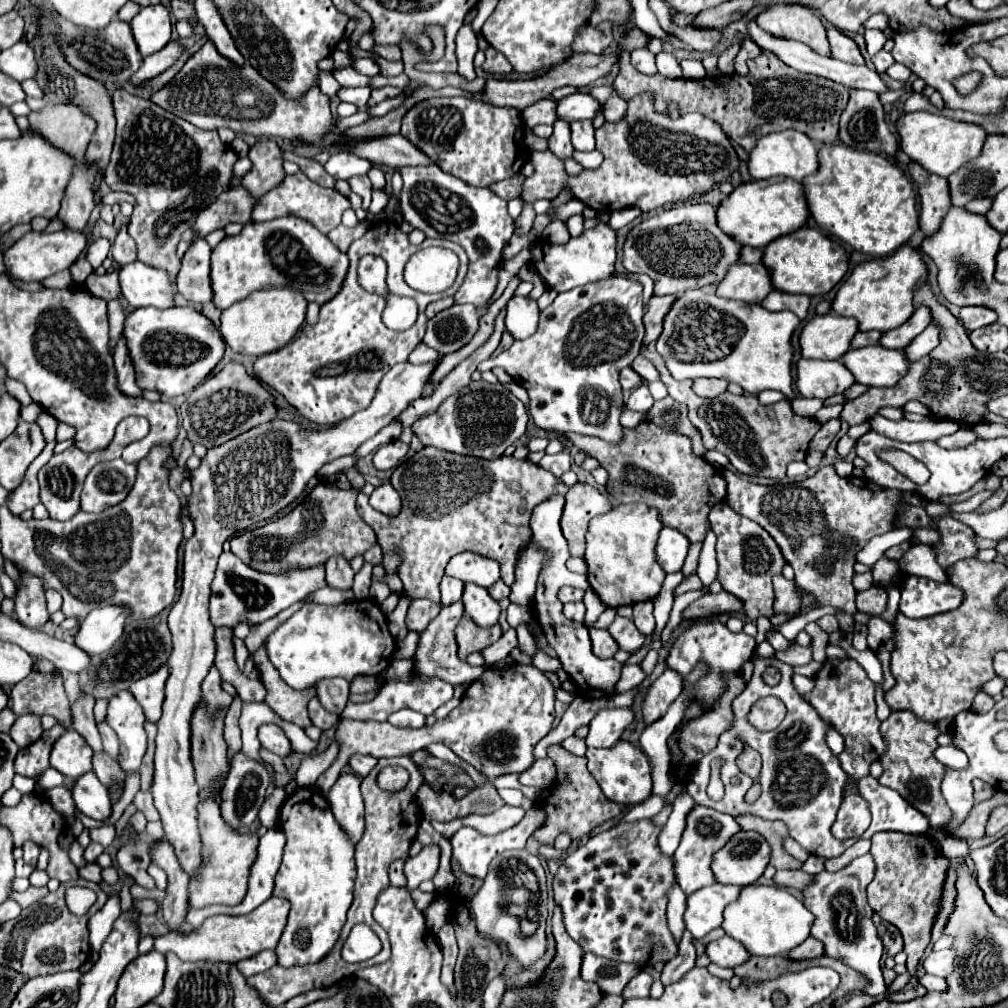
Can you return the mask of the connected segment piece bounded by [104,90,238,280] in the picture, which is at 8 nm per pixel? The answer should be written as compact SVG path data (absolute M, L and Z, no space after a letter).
M114 90L112 106L118 126L116 126L116 140L104 182L108 184L110 190L128 192L138 202L128 224L128 234L134 238L138 246L138 260L152 268L160 268L168 272L170 280L176 280L176 274L180 270L180 258L176 256L176 246L182 234L196 222L196 216L210 202L214 202L222 190L230 188L238 154L232 150L232 146L220 140L218 132L200 130L194 124L162 110L152 100L138 98L126 90Z

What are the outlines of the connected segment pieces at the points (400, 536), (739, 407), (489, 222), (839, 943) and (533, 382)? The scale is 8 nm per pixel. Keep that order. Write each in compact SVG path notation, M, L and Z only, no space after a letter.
M422 448L412 458L406 458L400 466L396 466L390 482L402 498L402 510L398 516L388 516L374 510L369 504L369 496L362 492L357 496L356 510L364 518L364 522L374 528L378 544L382 546L384 552L386 548L398 548L402 552L404 562L400 568L400 580L404 582L404 592L412 598L428 598L434 602L440 602L440 580L444 576L444 568L448 560L464 550L472 550L482 556L494 558L500 564L500 578L508 586L512 586L518 550L530 536L528 520L532 508L554 492L560 494L568 492L562 480L542 470L540 466L532 464L530 460L518 460L514 456L482 460L474 456L444 452L438 448Z
M640 350L640 354L656 366L656 370L660 372L660 380L668 388L668 394L676 402L682 402L688 406L688 418L700 430L704 446L726 454L730 458L730 464L740 474L780 480L786 476L788 462L806 458L808 444L822 424L814 418L804 418L804 416L794 414L788 400L762 406L756 396L750 396L750 394L734 396L730 392L724 392L712 400L702 400L694 396L690 388L692 382L676 382L670 376L670 372L666 372L666 366L662 364L662 358L658 356L656 350Z
M430 164L430 166L404 166L404 168L398 168L398 170L400 170L402 178L404 178L404 188L402 188L402 198L400 198L402 218L412 228L422 230L428 238L434 236L434 238L446 238L446 240L458 242L466 250L466 254L470 258L468 274L466 274L462 286L458 288L458 292L456 292L456 304L474 304L476 308L484 306L488 302L488 298L496 290L502 248L508 244L508 240L514 234L514 220L510 216L506 218L506 200L500 198L498 194L494 194L490 188L470 186L470 184L442 172L434 164Z
M864 854L850 862L846 868L838 872L820 872L812 878L812 882L802 890L806 908L814 914L812 938L824 944L824 954L836 960L842 960L846 966L862 972L872 984L864 990L864 994L880 996L886 992L886 984L882 978L880 958L882 958L882 940L872 922L872 908L866 900L866 886L874 878L874 860L870 854Z
M606 278L574 290L562 292L556 300L542 310L540 324L534 336L514 342L500 356L490 357L481 362L477 370L491 371L494 366L504 368L516 384L526 388L530 396L530 416L536 426L546 432L578 432L588 436L598 436L606 442L616 442L622 436L620 408L622 390L618 382L618 372L630 366L638 356L644 338L642 324L642 284L632 278Z

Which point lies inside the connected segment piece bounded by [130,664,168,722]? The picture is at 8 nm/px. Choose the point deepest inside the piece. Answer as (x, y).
(149, 691)

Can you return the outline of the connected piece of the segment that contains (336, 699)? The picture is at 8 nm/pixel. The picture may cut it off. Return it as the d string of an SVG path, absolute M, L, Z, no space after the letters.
M326 678L326 680L320 680L316 684L318 700L330 712L340 714L342 708L344 708L344 704L346 704L346 700L348 700L348 688L350 688L350 682L342 680L342 678Z

